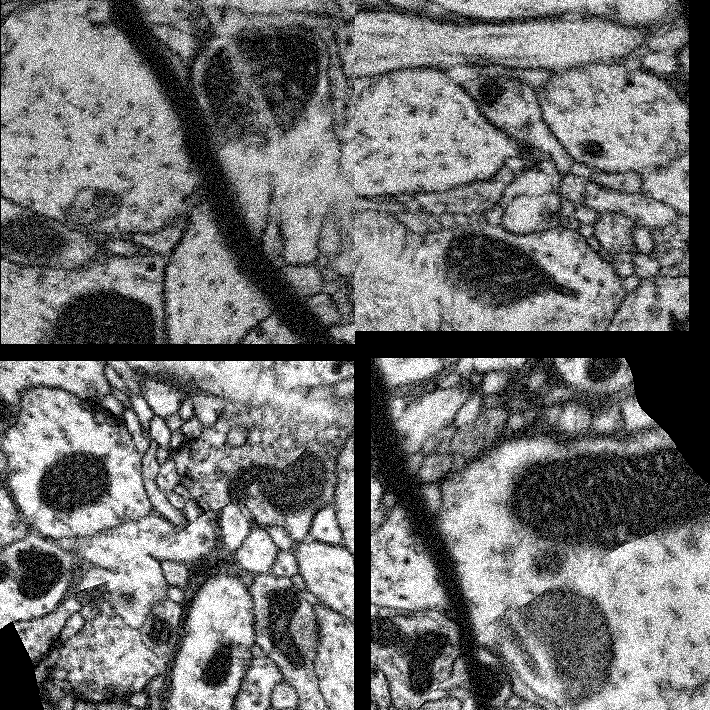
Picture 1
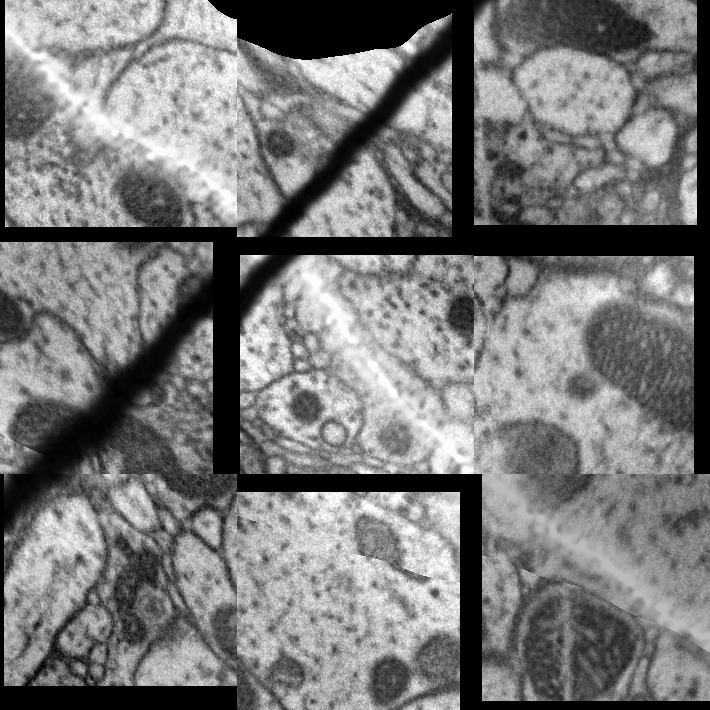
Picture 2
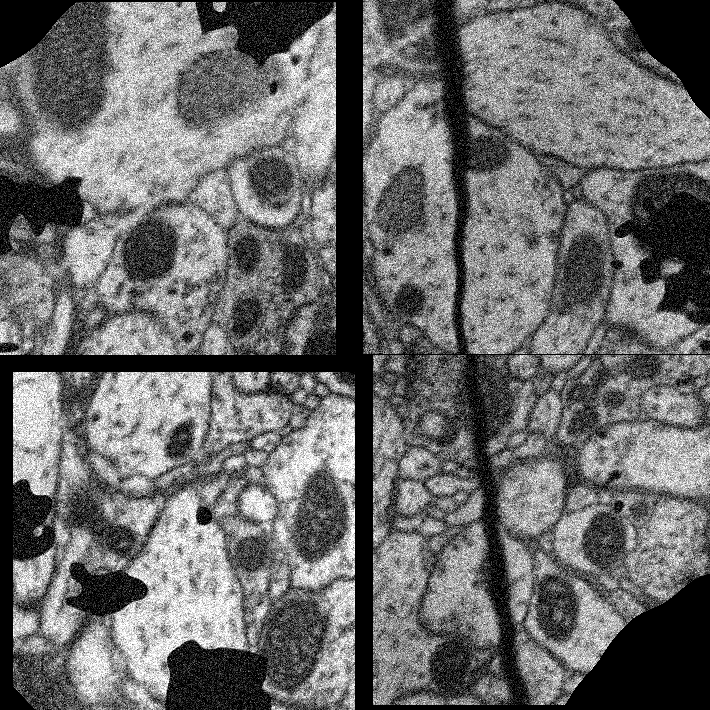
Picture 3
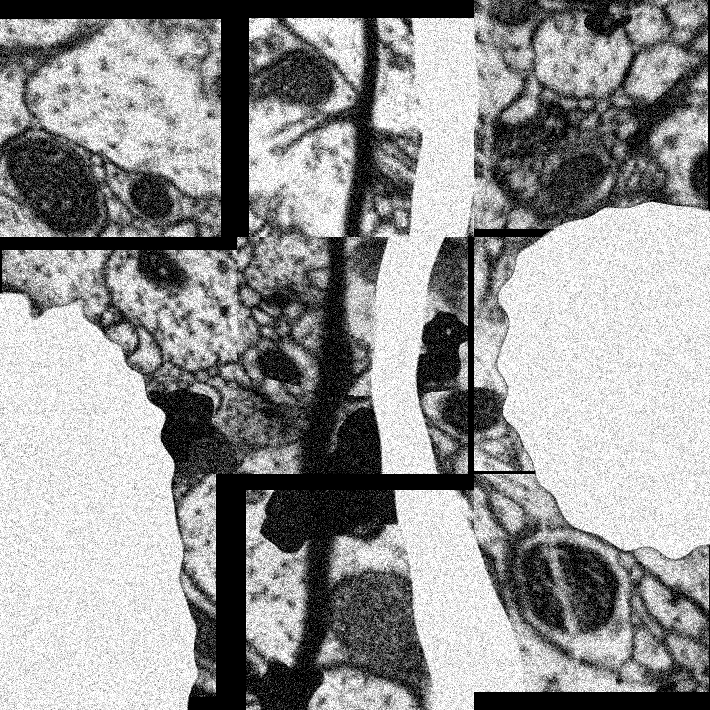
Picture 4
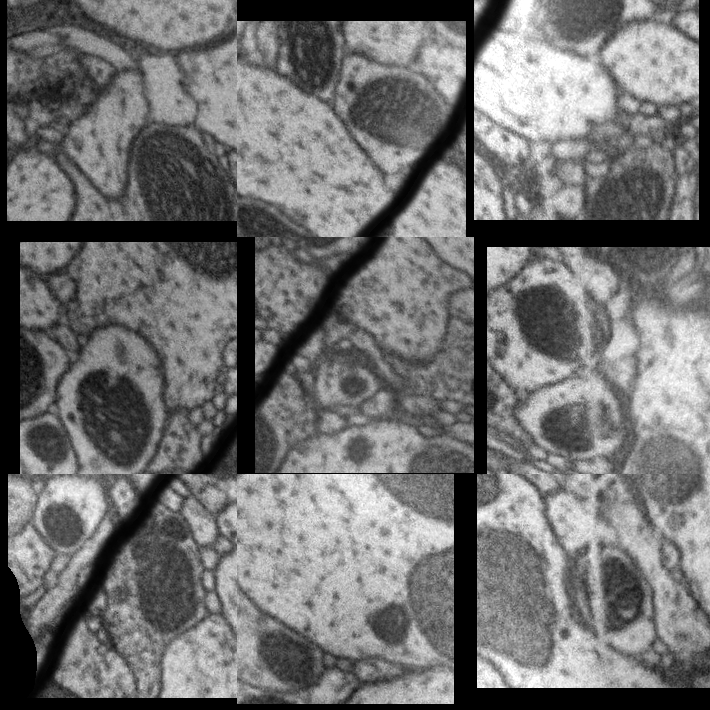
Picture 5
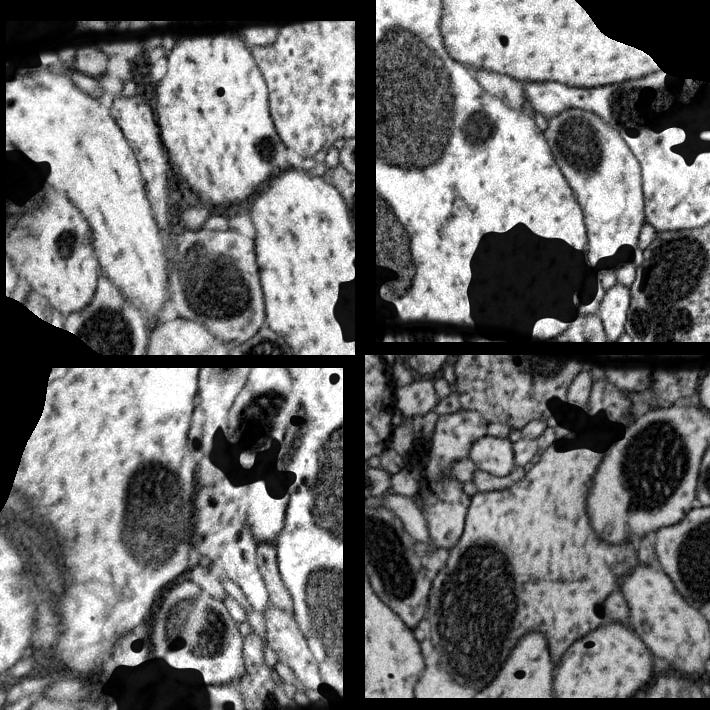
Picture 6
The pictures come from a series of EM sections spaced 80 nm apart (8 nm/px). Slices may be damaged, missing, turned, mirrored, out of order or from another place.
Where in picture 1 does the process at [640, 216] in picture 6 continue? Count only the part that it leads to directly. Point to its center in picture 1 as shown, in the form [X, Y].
[330, 575]

